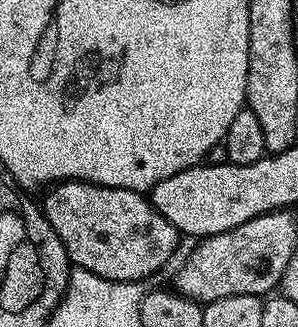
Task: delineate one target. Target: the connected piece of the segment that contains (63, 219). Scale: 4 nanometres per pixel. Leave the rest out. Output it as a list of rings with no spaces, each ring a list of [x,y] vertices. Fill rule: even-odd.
[[[79,179],[54,183],[46,191],[45,219],[63,241],[74,268],[111,281],[139,283],[164,263],[166,266],[179,245],[179,233],[140,191],[82,183]]]

